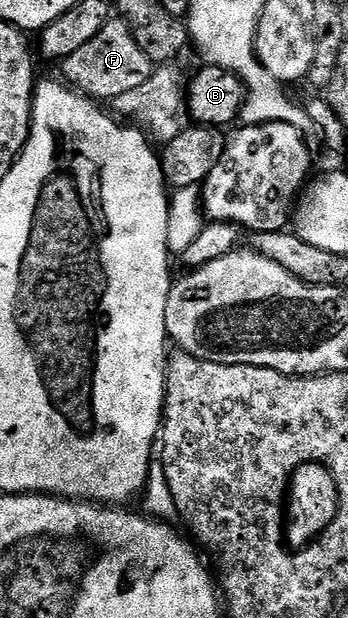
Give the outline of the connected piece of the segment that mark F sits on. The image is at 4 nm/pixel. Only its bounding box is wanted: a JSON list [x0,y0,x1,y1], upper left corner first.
[58,18,154,102]

